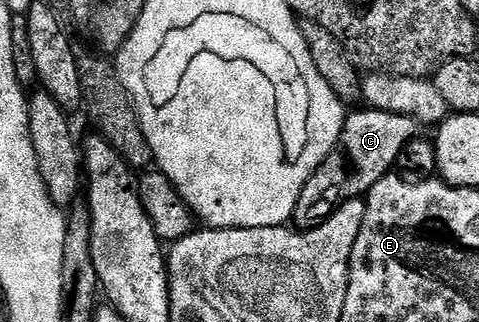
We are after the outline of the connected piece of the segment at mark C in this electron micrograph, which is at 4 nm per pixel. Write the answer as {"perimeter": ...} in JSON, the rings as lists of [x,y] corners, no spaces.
{"perimeter":[[[360,109],[346,117],[337,147],[313,173],[311,180],[307,180],[291,219],[296,229],[304,232],[320,226],[345,202],[352,198],[365,198],[369,189],[396,167],[399,152],[403,152],[405,145],[418,137],[416,118],[382,110]]]}

